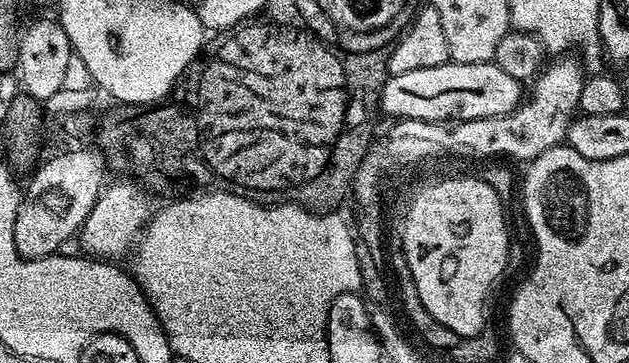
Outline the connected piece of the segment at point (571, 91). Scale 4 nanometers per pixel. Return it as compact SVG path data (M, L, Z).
M563 55L556 58L559 60L553 62L549 68L546 66L532 80L533 88L530 91L528 88L527 94L511 114L476 118L475 121L463 121L462 123L438 123L435 127L421 127L423 121L419 120L417 120L417 127L413 127L413 123L408 123L405 119L405 127L401 127L401 135L397 135L397 147L401 147L401 143L405 143L405 147L409 147L409 159L412 163L413 151L433 151L433 147L437 147L439 157L447 156L448 151L458 151L461 155L505 155L523 161L523 163L533 162L543 153L547 153L547 149L560 147L565 143L565 135L578 114L579 94L587 75L586 72L583 73L578 61L573 57Z

